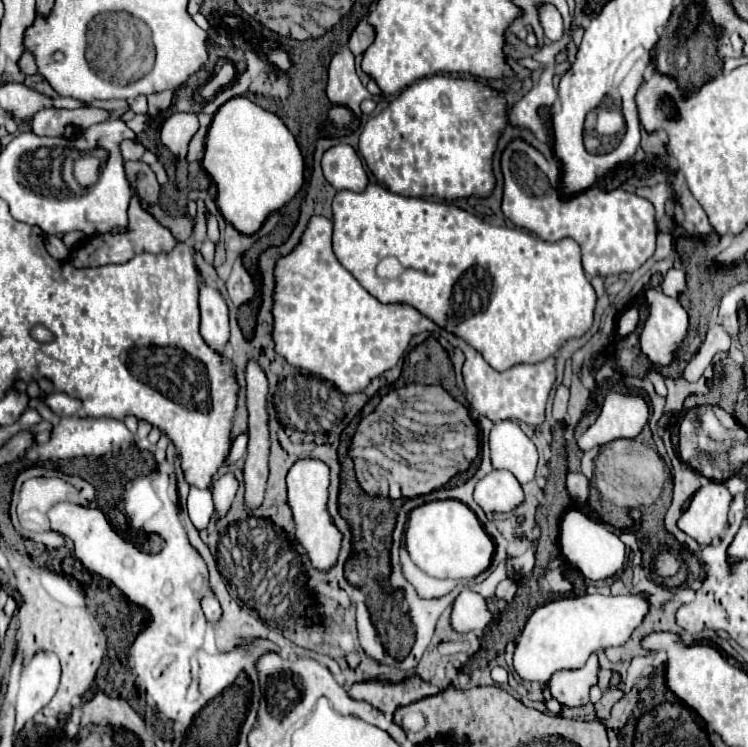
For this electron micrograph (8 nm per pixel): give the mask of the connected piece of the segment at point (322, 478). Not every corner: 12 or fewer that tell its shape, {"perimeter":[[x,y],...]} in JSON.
{"perimeter":[[318,459],[288,471],[294,543],[320,571],[336,563],[340,531],[326,503],[330,469]]}

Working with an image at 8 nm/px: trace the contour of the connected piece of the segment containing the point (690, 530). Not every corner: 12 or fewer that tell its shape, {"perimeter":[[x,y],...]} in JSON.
{"perimeter":[[704,477],[678,527],[708,545],[728,523],[732,493]]}

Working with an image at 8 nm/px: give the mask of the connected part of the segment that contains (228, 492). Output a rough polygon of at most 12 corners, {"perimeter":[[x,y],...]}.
{"perimeter":[[224,473],[214,485],[214,505],[220,517],[226,515],[238,481]]}

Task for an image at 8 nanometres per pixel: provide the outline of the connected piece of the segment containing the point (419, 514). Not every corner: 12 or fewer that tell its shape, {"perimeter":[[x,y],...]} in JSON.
{"perimeter":[[462,501],[410,511],[402,545],[426,575],[474,579],[494,541]]}

